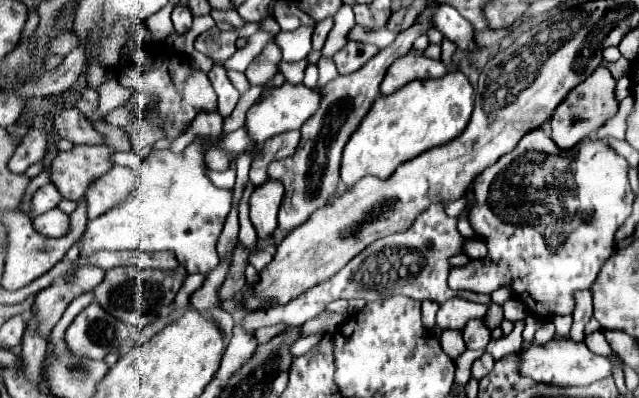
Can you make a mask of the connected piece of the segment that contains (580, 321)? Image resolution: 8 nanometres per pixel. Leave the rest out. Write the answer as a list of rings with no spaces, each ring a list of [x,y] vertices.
[[[579,290],[573,294],[575,298],[575,310],[573,310],[573,326],[569,332],[569,338],[575,342],[583,342],[585,324],[593,316],[593,304],[591,304],[591,290]]]

